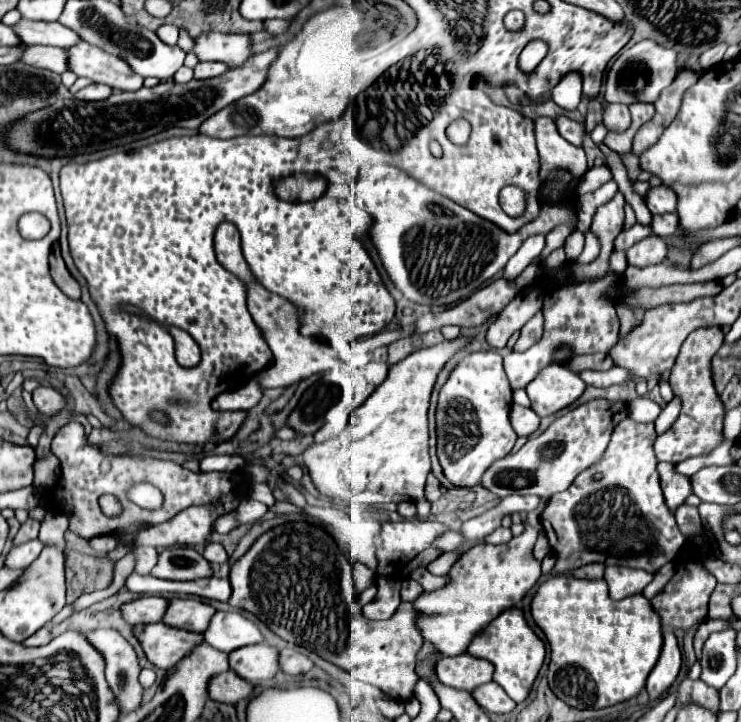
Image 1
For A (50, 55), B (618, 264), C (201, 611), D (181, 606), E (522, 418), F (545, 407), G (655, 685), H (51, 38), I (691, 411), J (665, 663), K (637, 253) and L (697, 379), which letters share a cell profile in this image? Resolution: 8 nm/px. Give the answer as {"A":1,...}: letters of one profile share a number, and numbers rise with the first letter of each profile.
{"A":1,"B":2,"C":3,"D":3,"E":4,"F":5,"G":6,"H":7,"I":8,"J":6,"K":9,"L":8}

